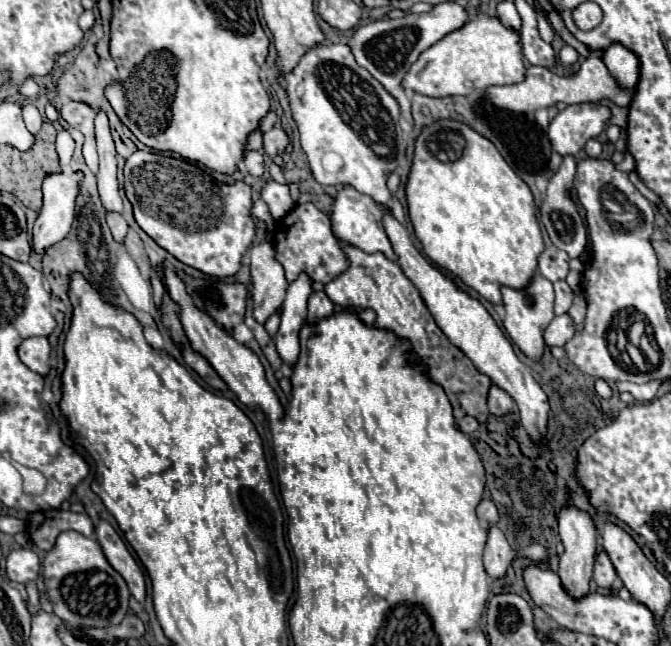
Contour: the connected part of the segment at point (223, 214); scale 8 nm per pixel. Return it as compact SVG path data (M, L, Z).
M135 151L125 163L125 195L133 205L137 225L165 251L181 263L195 267L213 277L231 277L239 271L241 257L255 237L255 221L251 219L251 187L245 183L217 183L209 173L191 161L163 157L149 151Z

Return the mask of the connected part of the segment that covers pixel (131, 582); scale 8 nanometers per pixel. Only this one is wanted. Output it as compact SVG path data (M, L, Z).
M99 521L95 525L95 537L97 537L99 545L103 547L107 561L127 581L131 595L139 603L143 603L143 599L145 599L145 577L143 577L139 565L135 563L135 559L131 557L123 539L117 535L117 531L107 521Z

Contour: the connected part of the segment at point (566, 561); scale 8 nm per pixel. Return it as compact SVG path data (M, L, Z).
M573 505L563 507L557 515L559 521L559 537L565 547L565 553L559 557L559 577L563 587L573 597L583 597L589 593L589 581L593 573L593 561L597 555L597 529L593 525L593 519L587 511L581 511Z

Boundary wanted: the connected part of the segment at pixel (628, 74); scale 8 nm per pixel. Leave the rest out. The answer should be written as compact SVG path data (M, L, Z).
M611 43L603 53L603 61L621 87L635 87L639 79L639 57L631 49Z

